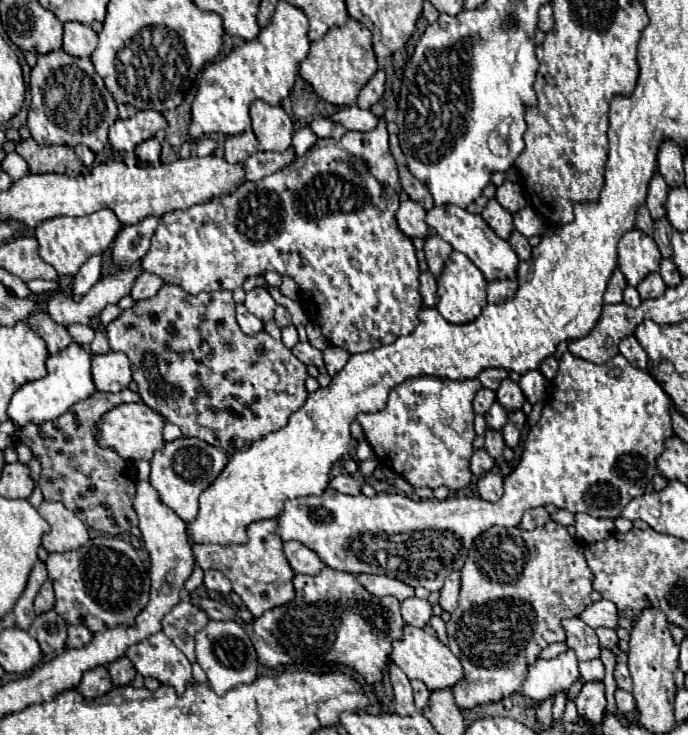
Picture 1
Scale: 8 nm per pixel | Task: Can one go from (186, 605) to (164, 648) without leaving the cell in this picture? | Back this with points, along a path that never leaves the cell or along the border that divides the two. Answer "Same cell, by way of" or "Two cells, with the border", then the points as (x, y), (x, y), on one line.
Two cells, with the border (162, 631), (185, 654), (187, 660), (193, 666)

